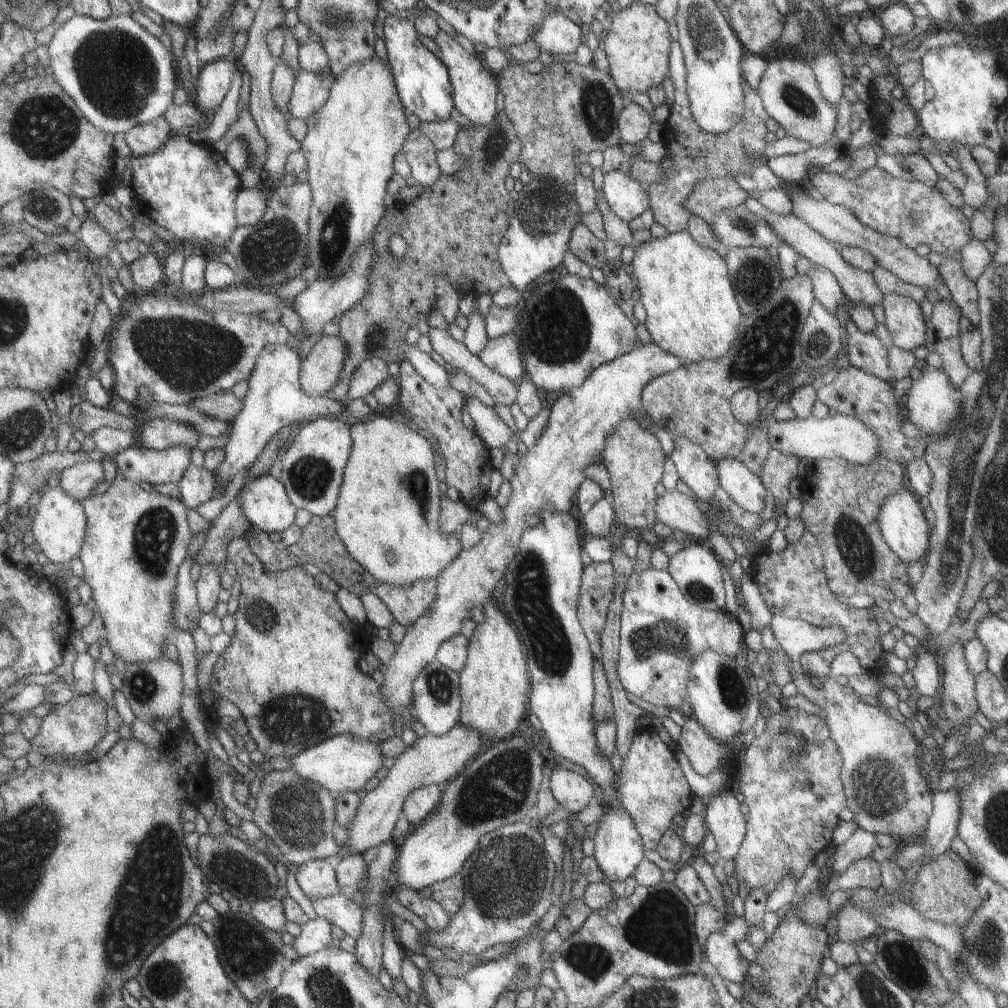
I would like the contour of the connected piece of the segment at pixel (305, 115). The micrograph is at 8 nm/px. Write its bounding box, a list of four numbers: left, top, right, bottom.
[289,70,337,122]

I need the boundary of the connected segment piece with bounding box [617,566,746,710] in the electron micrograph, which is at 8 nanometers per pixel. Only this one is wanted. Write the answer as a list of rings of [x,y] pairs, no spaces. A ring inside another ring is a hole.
[[[651,566],[640,573],[633,573],[625,585],[622,599],[617,676],[626,693],[633,694],[656,707],[678,709],[681,702],[686,701],[687,673],[695,654],[711,649],[716,653],[736,657],[739,643],[746,633],[737,618],[728,611],[703,610],[702,607],[688,603],[667,570],[657,570]]]

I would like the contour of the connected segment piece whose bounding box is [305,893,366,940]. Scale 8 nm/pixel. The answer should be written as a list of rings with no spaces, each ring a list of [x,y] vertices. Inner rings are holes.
[[[342,893],[327,898],[310,898],[308,894],[305,895],[311,900],[318,917],[332,922],[356,940],[362,937],[365,907],[346,898]]]

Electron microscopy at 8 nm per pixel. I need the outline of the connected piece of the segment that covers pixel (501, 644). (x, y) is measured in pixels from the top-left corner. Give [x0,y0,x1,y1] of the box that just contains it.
[460,594,531,744]

